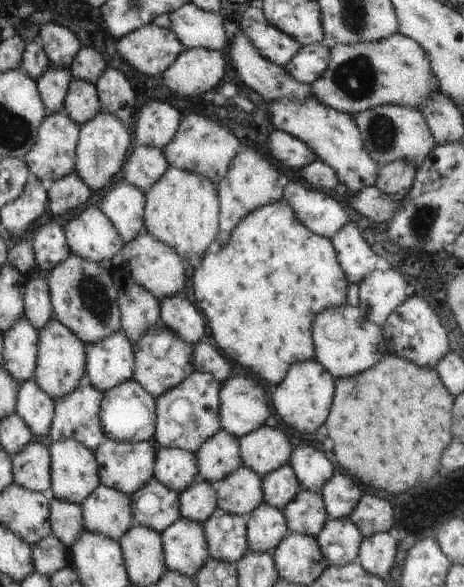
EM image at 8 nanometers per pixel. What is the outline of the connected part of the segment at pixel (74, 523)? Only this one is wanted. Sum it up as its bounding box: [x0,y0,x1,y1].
[49,498,82,548]

